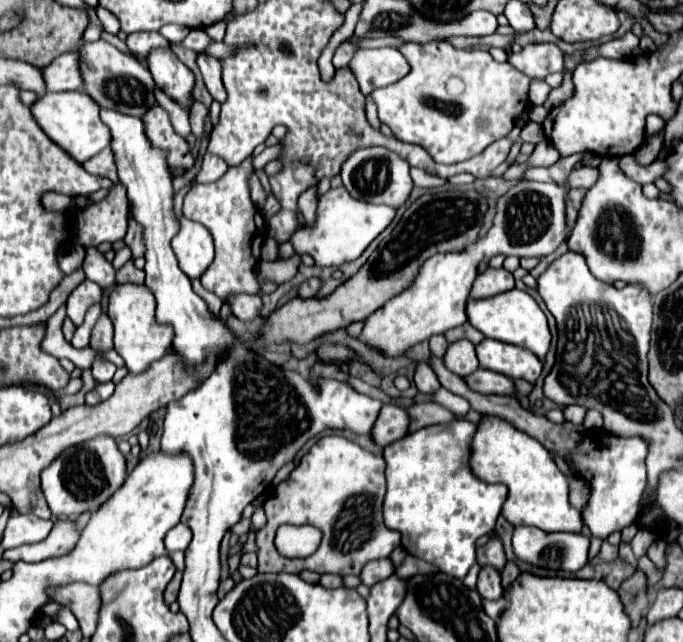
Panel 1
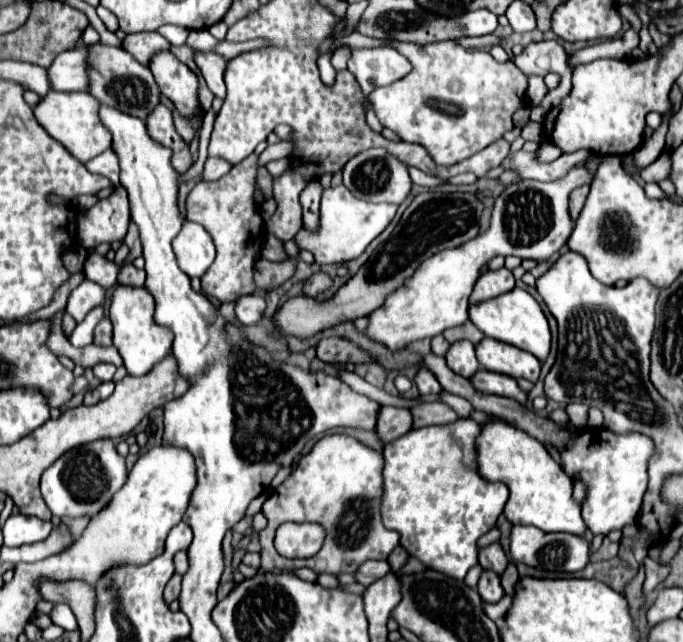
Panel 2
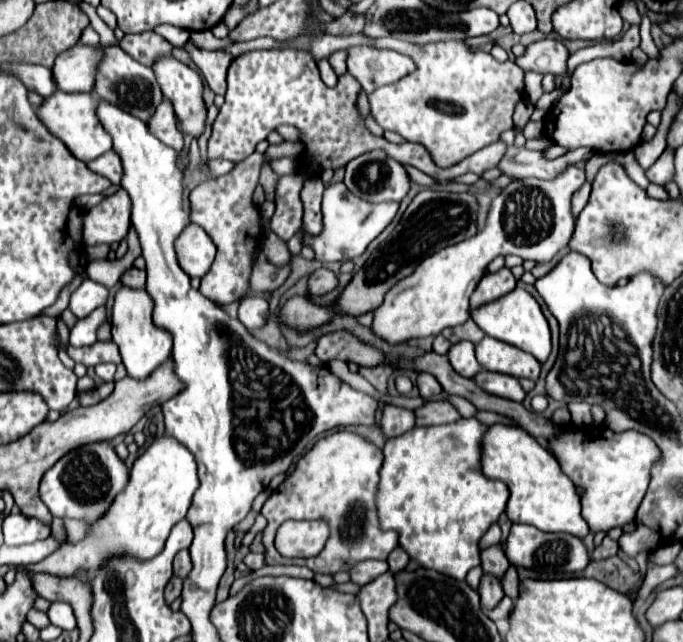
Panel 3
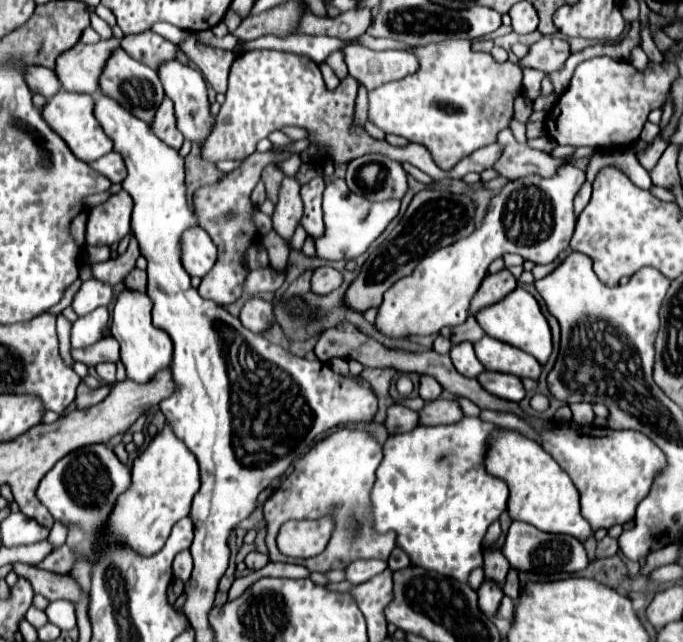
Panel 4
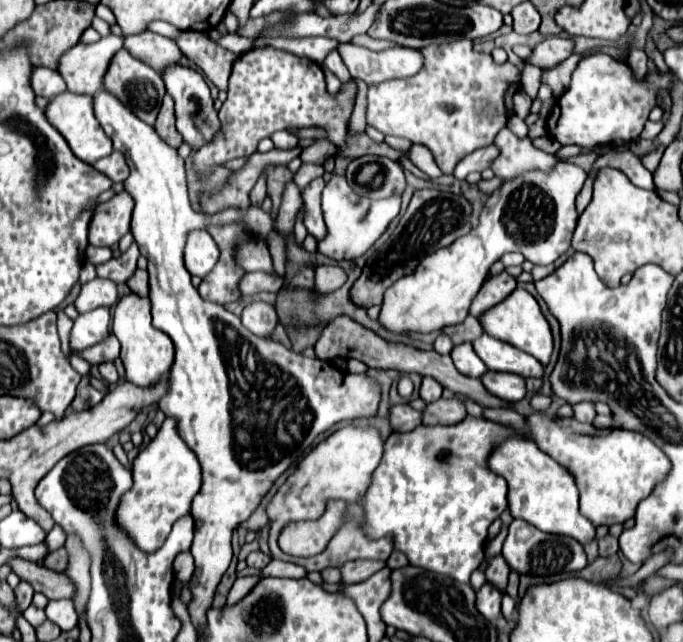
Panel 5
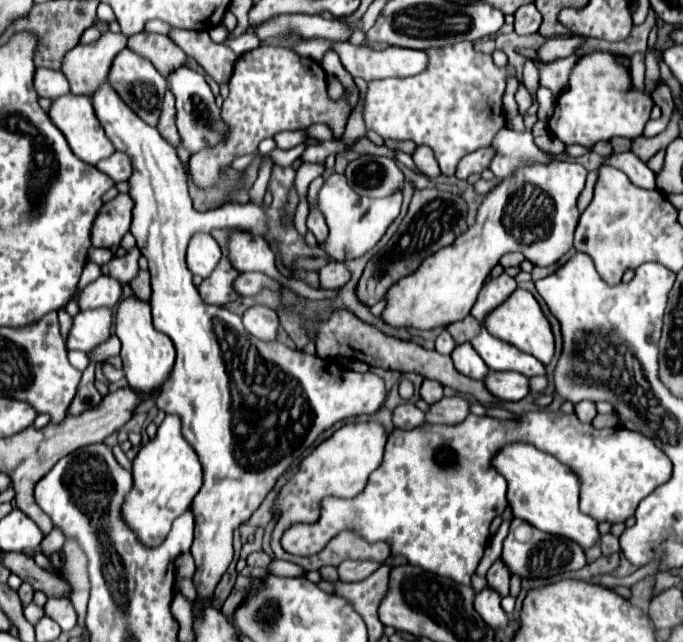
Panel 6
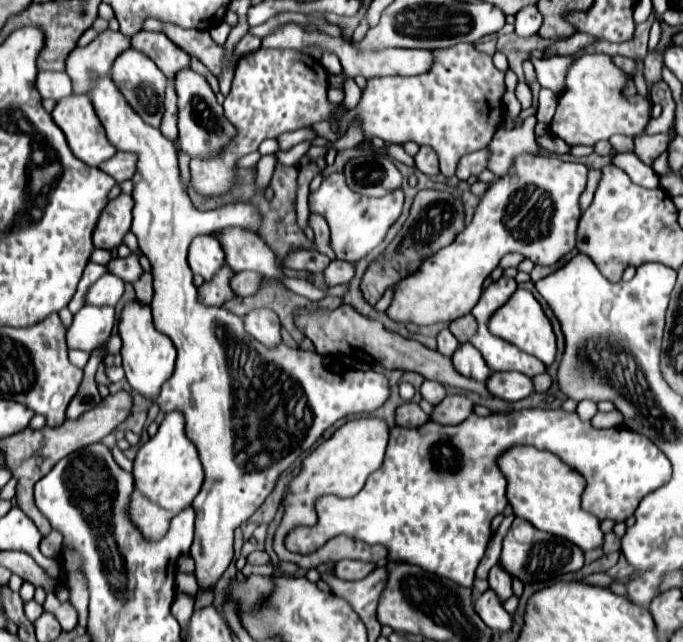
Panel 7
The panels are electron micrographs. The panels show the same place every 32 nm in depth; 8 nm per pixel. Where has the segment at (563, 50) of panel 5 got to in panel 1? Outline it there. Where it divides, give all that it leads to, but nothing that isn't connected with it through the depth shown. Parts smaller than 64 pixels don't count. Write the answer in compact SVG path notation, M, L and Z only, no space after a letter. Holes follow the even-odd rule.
M528 44L518 54L508 54L508 62L514 64L526 76L548 76L552 72L564 72L564 52L552 44Z

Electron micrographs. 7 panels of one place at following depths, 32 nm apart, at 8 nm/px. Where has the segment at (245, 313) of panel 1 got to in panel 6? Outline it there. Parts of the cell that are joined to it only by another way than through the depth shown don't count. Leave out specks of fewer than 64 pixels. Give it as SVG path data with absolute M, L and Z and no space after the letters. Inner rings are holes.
M252 306L242 316L244 328L262 342L278 340L278 314L268 306Z

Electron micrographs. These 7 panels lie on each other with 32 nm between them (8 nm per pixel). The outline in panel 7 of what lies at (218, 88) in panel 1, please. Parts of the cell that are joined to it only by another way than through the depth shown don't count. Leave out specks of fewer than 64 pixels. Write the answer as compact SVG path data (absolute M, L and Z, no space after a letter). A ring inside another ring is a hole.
M164 22L164 34L174 44L184 48L184 52L200 58L218 76L220 66L222 66L222 58L224 58L224 48L218 46L210 38L208 30L186 30L186 28L180 28L176 24Z

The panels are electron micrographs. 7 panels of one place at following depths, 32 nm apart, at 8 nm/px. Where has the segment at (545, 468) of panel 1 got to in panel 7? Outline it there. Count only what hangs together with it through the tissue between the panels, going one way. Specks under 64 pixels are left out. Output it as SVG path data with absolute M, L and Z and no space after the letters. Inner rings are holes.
M516 446L504 452L504 456L500 456L500 470L508 480L508 502L518 518L528 520L542 532L570 540L584 552L604 546L600 520L582 508L586 480L580 472L564 464L552 452L542 452L532 446Z

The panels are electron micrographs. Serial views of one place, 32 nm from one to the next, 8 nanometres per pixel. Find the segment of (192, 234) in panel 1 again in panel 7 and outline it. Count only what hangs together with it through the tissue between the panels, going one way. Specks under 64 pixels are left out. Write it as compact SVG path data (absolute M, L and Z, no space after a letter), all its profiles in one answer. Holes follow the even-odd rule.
M196 236L196 240L192 240L192 244L190 244L188 264L194 274L200 274L204 280L212 280L214 274L224 266L224 250L222 250L220 242L214 236Z

